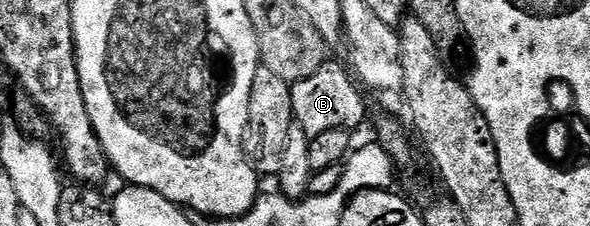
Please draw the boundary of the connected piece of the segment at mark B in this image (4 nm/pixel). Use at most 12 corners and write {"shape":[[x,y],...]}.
{"shape":[[327,60],[289,86],[293,120],[310,139],[354,131],[363,90]]}

